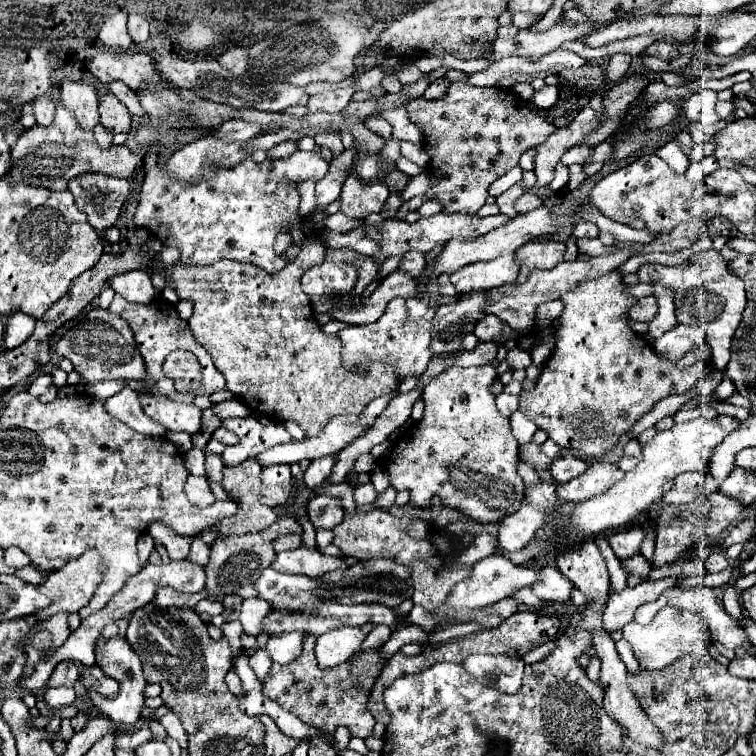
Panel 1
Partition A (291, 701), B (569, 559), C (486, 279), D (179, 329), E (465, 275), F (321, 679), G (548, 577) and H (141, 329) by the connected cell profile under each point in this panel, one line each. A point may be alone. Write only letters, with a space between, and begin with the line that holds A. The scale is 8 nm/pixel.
A F
B
C E
D H
G

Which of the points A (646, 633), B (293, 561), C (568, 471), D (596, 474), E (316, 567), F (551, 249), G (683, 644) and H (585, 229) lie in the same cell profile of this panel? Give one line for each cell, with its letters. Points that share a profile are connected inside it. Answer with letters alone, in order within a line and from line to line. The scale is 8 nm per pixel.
A G
B E
C
D
F
H

